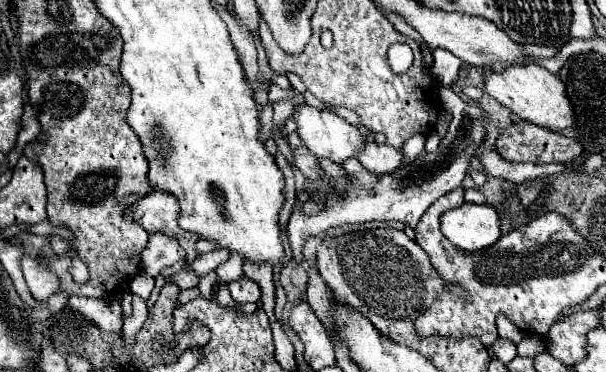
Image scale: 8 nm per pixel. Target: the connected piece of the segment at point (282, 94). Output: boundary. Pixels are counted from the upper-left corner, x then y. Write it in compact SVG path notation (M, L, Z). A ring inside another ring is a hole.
M272 84L268 92L269 102L276 102L278 100L288 100L295 96L294 90L290 87L288 89L281 89L277 85Z

